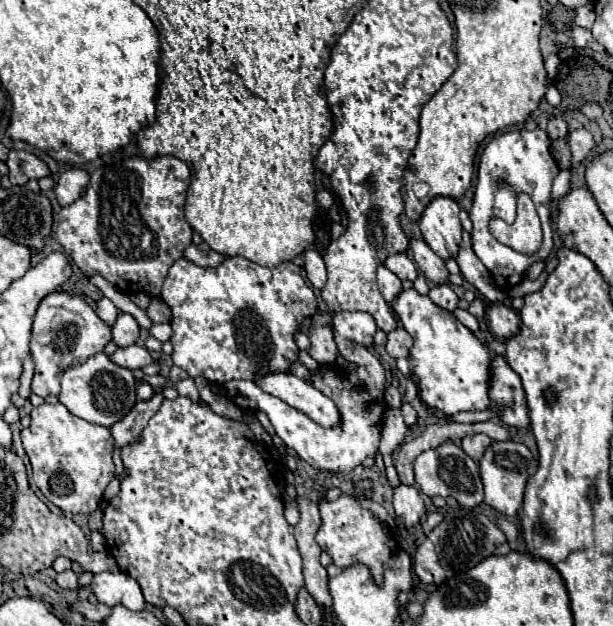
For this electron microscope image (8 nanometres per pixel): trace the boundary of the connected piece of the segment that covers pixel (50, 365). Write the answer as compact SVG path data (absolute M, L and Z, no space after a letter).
M54 291L46 295L38 311L34 315L34 327L32 327L32 341L30 341L30 353L34 359L34 381L32 381L32 393L40 397L58 395L60 393L60 375L64 369L84 363L94 353L104 351L104 347L112 341L112 329L108 323L104 323L96 311L86 303L82 295L70 295L64 291Z

